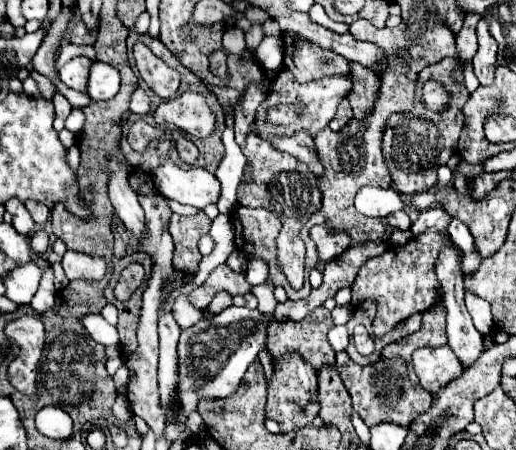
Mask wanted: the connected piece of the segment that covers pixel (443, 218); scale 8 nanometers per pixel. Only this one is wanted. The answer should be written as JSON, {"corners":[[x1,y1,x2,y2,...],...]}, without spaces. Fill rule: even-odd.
{"corners":[[436,207,436,209,426,209,426,211,420,211,418,219,412,223,410,231,418,235,418,231,422,229,434,229,442,235,448,237,448,225,450,225,452,217,442,209,442,207]]}

